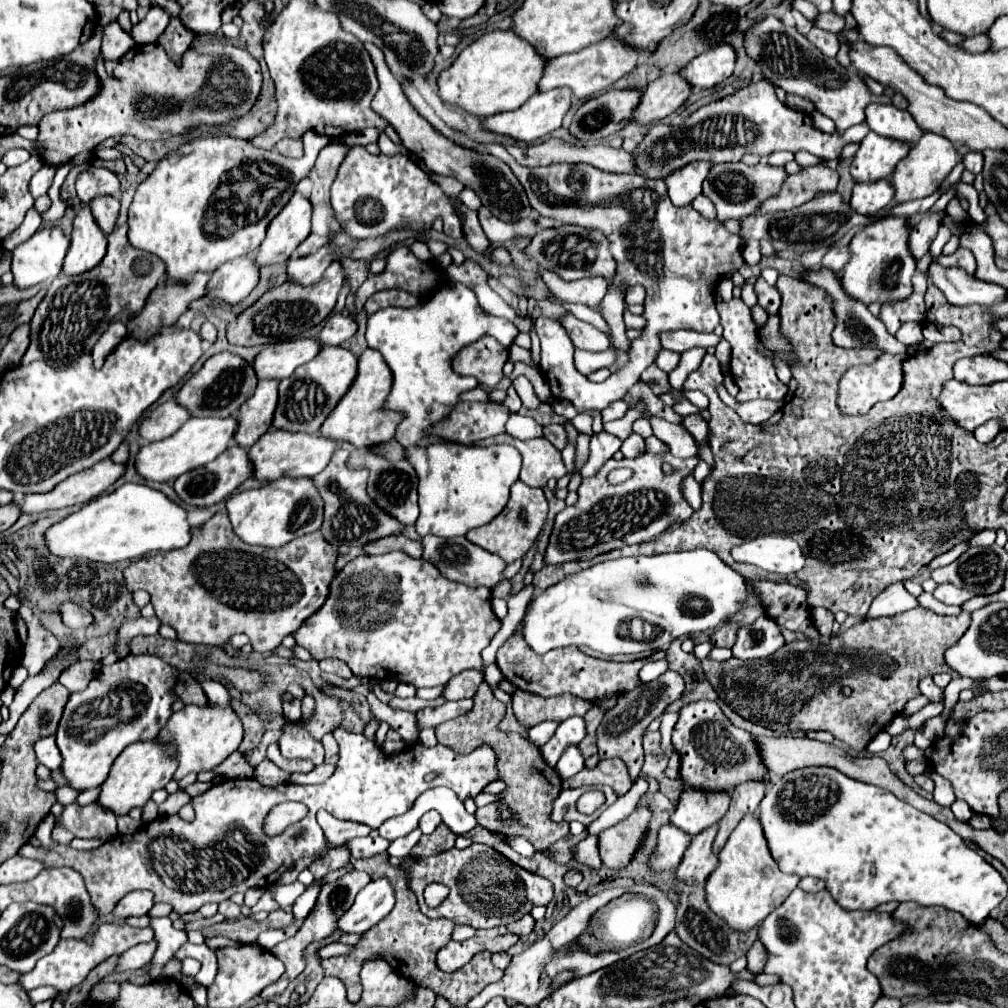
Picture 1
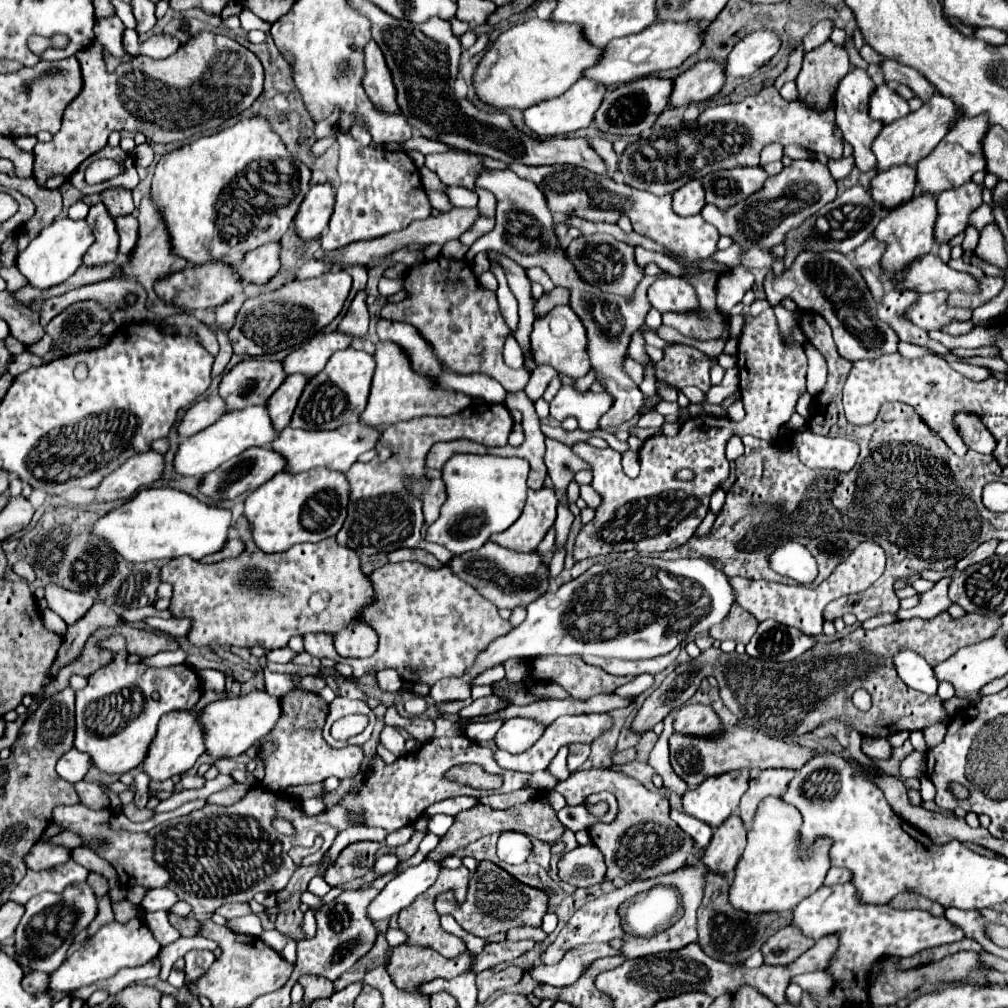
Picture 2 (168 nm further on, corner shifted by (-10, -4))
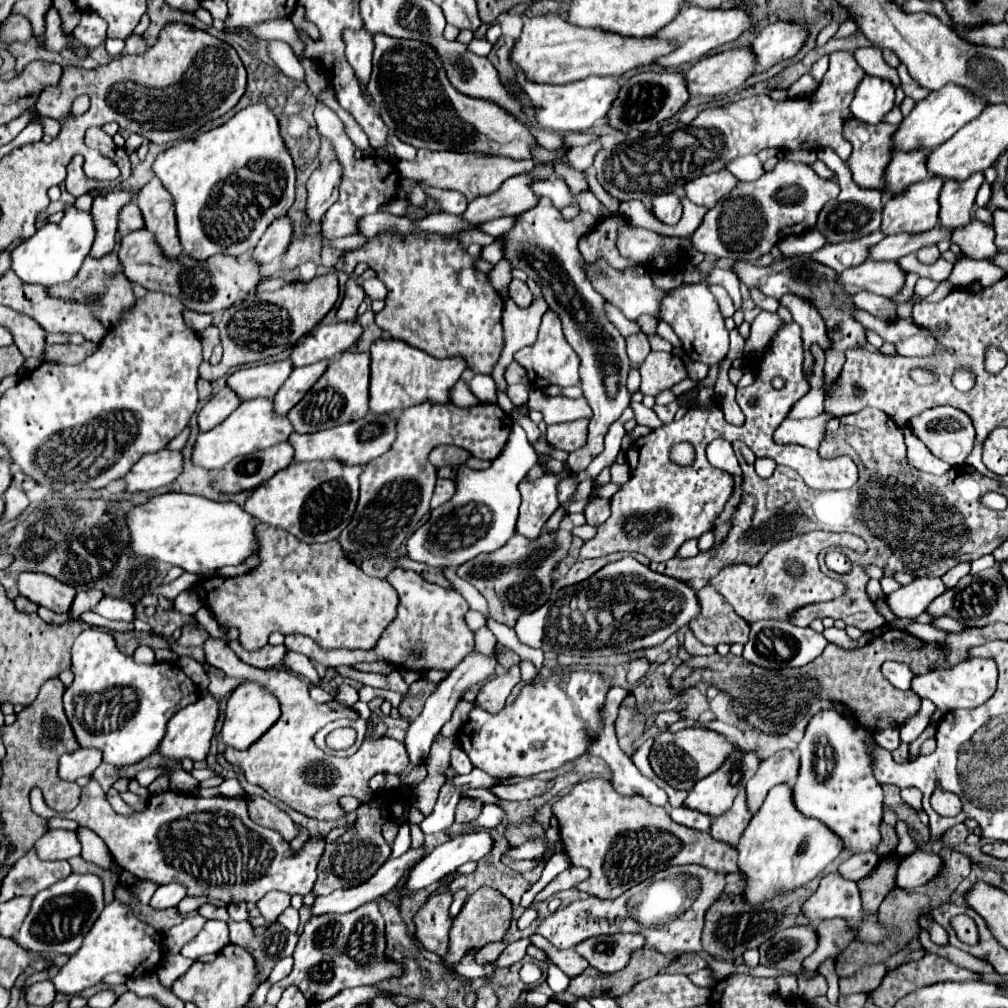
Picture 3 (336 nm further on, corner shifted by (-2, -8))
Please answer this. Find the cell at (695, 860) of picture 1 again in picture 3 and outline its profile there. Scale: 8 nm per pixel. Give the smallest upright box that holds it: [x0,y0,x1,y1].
[710,792,752,844]

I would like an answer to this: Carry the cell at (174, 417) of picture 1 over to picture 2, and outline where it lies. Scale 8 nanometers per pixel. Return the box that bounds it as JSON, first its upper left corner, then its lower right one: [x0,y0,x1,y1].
[176,396,226,438]

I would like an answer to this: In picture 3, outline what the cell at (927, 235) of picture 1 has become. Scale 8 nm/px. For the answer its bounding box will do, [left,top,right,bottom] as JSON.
[940,172,984,226]

